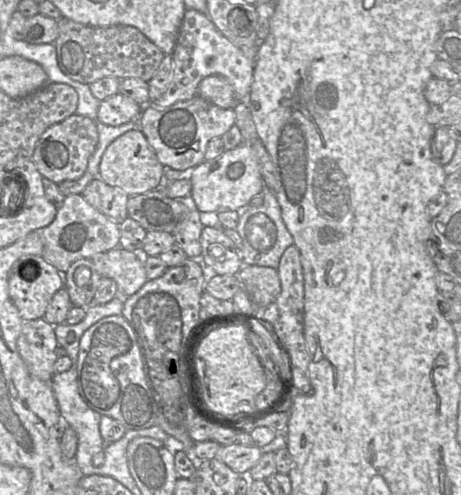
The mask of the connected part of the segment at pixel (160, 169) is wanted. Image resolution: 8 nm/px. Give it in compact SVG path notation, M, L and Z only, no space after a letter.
M138 126L116 138L105 150L99 164L98 177L129 197L157 189L163 176L165 177L165 167Z

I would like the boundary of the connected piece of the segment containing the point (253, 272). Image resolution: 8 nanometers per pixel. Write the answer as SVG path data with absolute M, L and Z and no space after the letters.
M243 265L237 276L251 301L258 307L267 307L281 292L279 274L275 268Z

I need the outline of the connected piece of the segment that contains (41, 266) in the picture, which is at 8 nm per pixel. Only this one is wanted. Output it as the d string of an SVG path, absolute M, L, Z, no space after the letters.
M24 255L11 267L8 274L9 296L25 321L41 319L55 293L65 285L63 272L59 272L41 255Z

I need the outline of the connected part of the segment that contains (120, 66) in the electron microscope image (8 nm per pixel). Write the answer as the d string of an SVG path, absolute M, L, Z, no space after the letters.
M65 17L58 21L55 41L58 65L69 78L91 84L104 77L140 78L147 83L157 71L164 53L133 26L93 27Z

